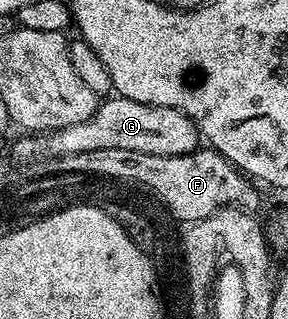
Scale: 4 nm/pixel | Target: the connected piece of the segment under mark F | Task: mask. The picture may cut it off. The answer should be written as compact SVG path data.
M200 146L194 152L180 156L166 156L165 154L141 154L141 150L117 150L116 148L102 148L87 152L92 177L108 176L111 180L124 180L127 184L140 184L148 188L173 215L179 220L194 222L209 218L218 208L242 208L255 210L259 204L259 196L255 193L256 185L240 169L236 168L210 146Z

